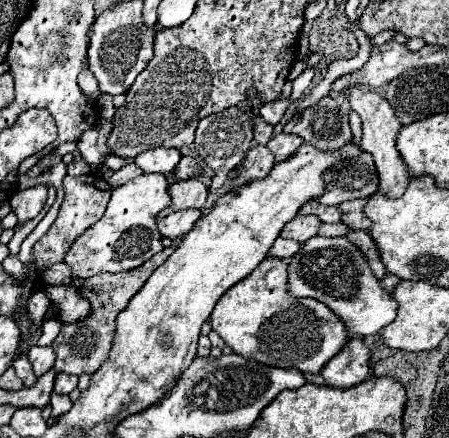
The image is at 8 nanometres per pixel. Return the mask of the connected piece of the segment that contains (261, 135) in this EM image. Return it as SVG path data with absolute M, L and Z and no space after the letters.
M258 117L258 127L254 127L254 131L256 131L254 139L256 139L258 145L266 145L270 141L270 137L272 137L272 125L264 123L262 117Z

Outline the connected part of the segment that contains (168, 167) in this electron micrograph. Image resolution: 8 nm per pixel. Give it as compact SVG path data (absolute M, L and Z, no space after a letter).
M156 147L148 149L146 153L138 155L134 163L144 171L144 173L170 173L178 161L180 161L180 151L178 149L168 149L168 147Z

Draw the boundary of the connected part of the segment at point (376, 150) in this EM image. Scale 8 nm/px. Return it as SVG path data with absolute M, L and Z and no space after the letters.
M352 85L348 89L348 101L350 101L352 111L356 111L362 119L362 131L364 131L362 149L374 155L374 163L376 163L378 177L380 177L380 193L386 195L388 199L398 199L406 191L406 185L408 185L408 171L396 149L396 135L402 127L400 119L396 117L388 99L384 99L382 95L368 91L360 85Z

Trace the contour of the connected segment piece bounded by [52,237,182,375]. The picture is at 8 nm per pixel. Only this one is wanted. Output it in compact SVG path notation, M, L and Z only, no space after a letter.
M178 237L170 249L162 249L154 257L150 257L144 265L122 271L122 273L100 273L90 279L80 287L82 297L86 297L92 305L92 313L82 319L82 323L76 325L64 325L54 339L54 351L56 351L56 363L54 369L58 373L68 373L68 375L82 375L82 373L96 373L100 365L106 361L112 341L114 341L114 331L116 331L116 315L128 305L128 301L140 291L140 287L146 283L146 279L152 275L152 271L166 261L166 257L174 251L174 247L180 243L182 237Z

